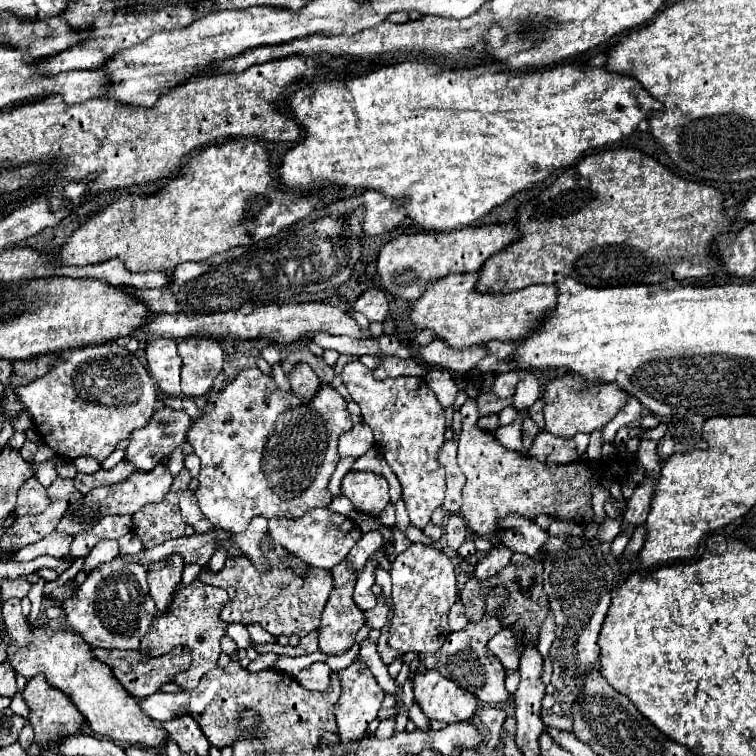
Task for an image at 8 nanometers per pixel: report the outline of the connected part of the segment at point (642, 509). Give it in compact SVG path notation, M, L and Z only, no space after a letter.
M644 478L644 482L638 484L638 488L634 490L632 498L626 504L626 512L624 512L624 520L622 520L622 532L628 526L642 526L646 522L652 494L654 494L652 480L650 478Z

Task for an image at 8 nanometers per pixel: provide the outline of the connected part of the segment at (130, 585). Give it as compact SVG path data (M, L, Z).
M112 560L102 564L88 574L84 584L68 600L62 602L68 626L90 646L108 650L138 650L142 636L150 630L150 624L156 616L156 606L148 592L146 574L148 570L134 562L126 564L122 560Z

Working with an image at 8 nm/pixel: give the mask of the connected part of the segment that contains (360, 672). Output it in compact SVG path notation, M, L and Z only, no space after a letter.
M356 660L352 666L344 668L338 672L338 680L342 684L342 694L340 694L340 700L336 704L336 710L334 710L334 716L336 716L336 722L338 722L338 732L340 732L340 740L344 742L350 742L350 740L356 740L360 738L362 732L366 732L368 728L368 722L372 722L380 710L380 704L384 700L384 692L380 690L380 686L376 684L376 680L372 678L370 670L364 666L364 662Z

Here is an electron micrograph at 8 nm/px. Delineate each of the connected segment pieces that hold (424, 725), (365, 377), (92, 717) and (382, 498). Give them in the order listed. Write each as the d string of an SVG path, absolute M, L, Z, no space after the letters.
M414 702L412 706L410 706L410 710L408 710L408 718L418 726L418 728L422 728L422 730L428 730L428 718L424 716L424 712L420 710L420 706Z
M348 362L342 370L342 380L352 400L360 406L362 420L372 428L376 446L402 484L402 498L410 514L410 524L422 530L436 508L444 502L446 482L444 466L438 462L440 446L444 444L444 408L438 404L436 394L416 376L398 376L374 380L370 370L360 362Z
M12 598L2 604L2 616L4 616L6 632L10 634L8 660L18 674L22 674L24 678L34 678L38 674L44 674L46 682L52 688L58 688L72 700L72 704L80 710L88 726L98 736L108 736L116 742L142 744L144 748L166 746L170 734L164 728L160 728L162 726L160 722L144 714L140 702L132 694L128 694L128 690L124 690L124 686L114 678L108 666L92 658L90 646L78 634L62 632L62 630L54 632L46 628L42 630L30 628L26 624L26 616L22 614L18 598Z
M346 474L344 476L346 498L364 514L378 518L390 504L388 482L384 476L368 474Z

